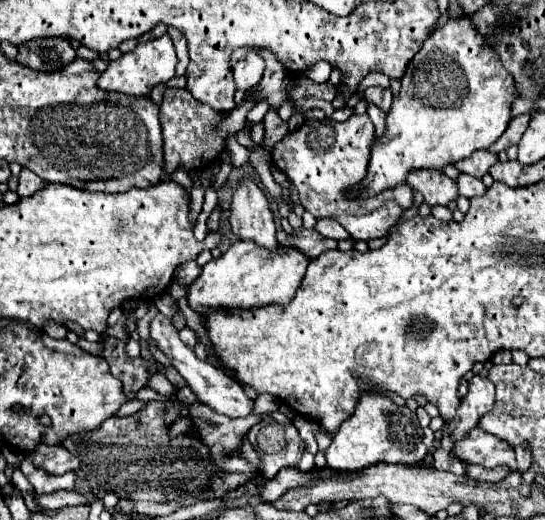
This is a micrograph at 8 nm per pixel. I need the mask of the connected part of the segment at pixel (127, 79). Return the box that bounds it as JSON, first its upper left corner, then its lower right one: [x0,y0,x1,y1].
[99,34,177,96]

